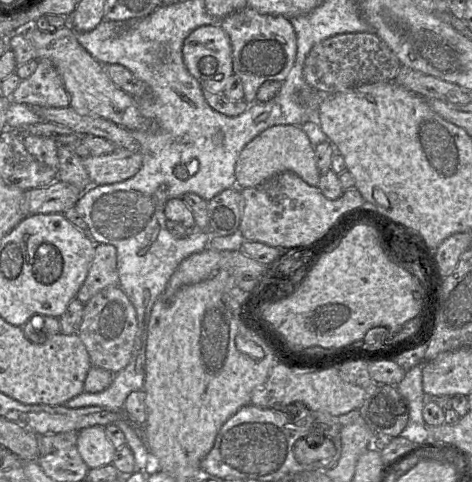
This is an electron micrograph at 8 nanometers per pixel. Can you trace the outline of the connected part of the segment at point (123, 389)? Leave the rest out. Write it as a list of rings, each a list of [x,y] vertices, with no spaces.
[[[136,333],[131,359],[128,365],[113,375],[112,383],[97,393],[82,392],[66,401],[67,408],[99,406],[111,411],[123,411],[127,396],[133,391],[143,390],[145,379],[145,352],[147,336]]]

